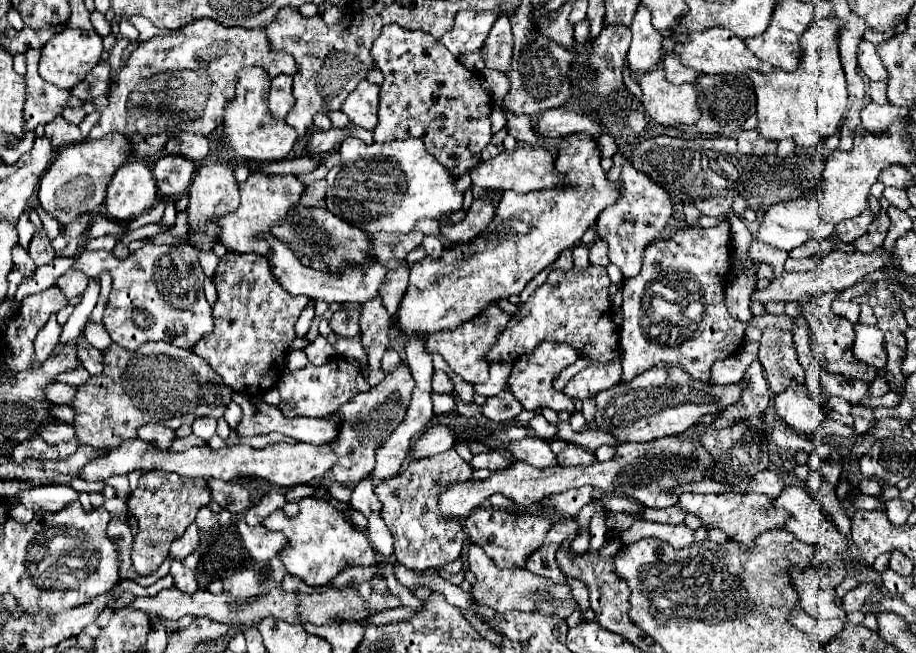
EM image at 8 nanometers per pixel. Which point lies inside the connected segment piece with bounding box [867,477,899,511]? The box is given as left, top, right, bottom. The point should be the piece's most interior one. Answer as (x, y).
(889, 492)

